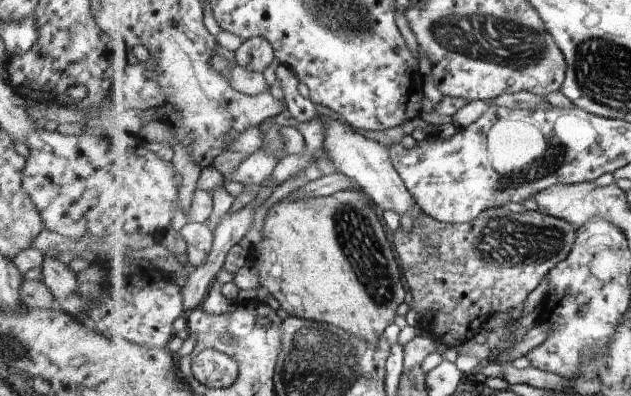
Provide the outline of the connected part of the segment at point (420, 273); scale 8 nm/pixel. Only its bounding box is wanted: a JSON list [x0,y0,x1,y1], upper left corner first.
[392,207,577,348]

